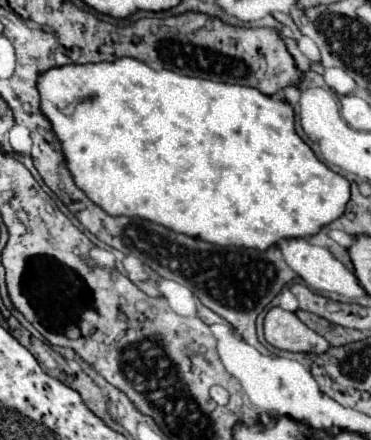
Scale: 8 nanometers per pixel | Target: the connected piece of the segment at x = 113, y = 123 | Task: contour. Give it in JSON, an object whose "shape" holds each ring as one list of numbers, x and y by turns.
{"shape":[[120,58,120,60,116,60,116,62,70,64,70,66,64,66,64,68,52,68,52,70,48,70,48,72,44,72,44,76,40,76,40,80,38,80,38,92,40,92,40,100,42,100,42,102,40,102,40,108,42,108,42,112,48,116,48,120,52,122,52,128,54,128,54,132,56,132,60,144,62,144,62,150,64,150,64,156,66,156,66,162,68,162,68,168,70,168,70,174,72,174,72,178,74,178,74,182,76,182,76,186,78,186,80,190,84,190,86,196,88,196,94,204,98,204,100,208,104,208,110,216,138,216,138,218,148,218,150,222,156,222,156,224,166,226,166,228,170,228,170,230,174,230,174,232,180,232,180,234,188,234,188,236,192,236,192,238,200,238,200,240,210,242,210,244,268,250,268,248,276,246,280,240,286,240,286,238,310,238,310,236,318,234,324,226,332,224,334,220,338,220,338,218,344,214,346,204,348,204,348,200,350,200,350,182,348,182,344,176,332,172,324,162,320,162,320,160,316,158,316,154,312,152,312,148,296,134,296,130,294,130,294,110,292,110,292,106,290,106,288,102,284,102,284,100,274,100,274,98,262,94,262,92,256,90,256,88,236,86,236,84,222,84,222,82,212,82,212,80,204,80,204,78,190,78,190,76,176,74,176,72,170,72,170,70,158,70,158,72,156,72,156,70,152,70,148,64,144,64,144,62,140,62,140,60]]}

